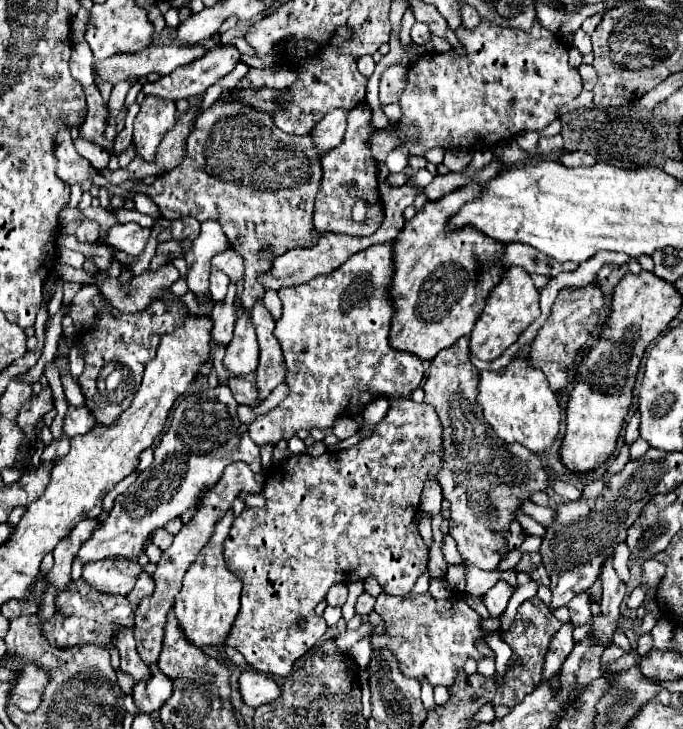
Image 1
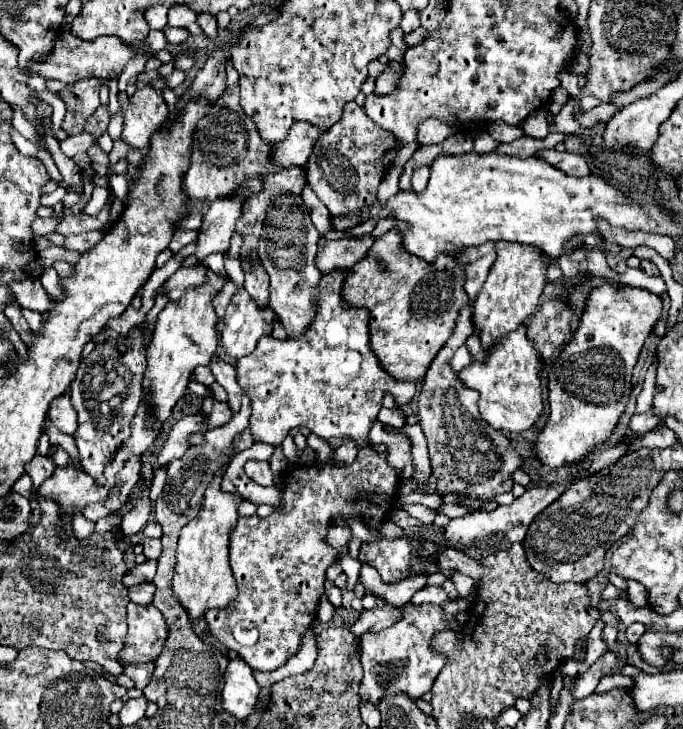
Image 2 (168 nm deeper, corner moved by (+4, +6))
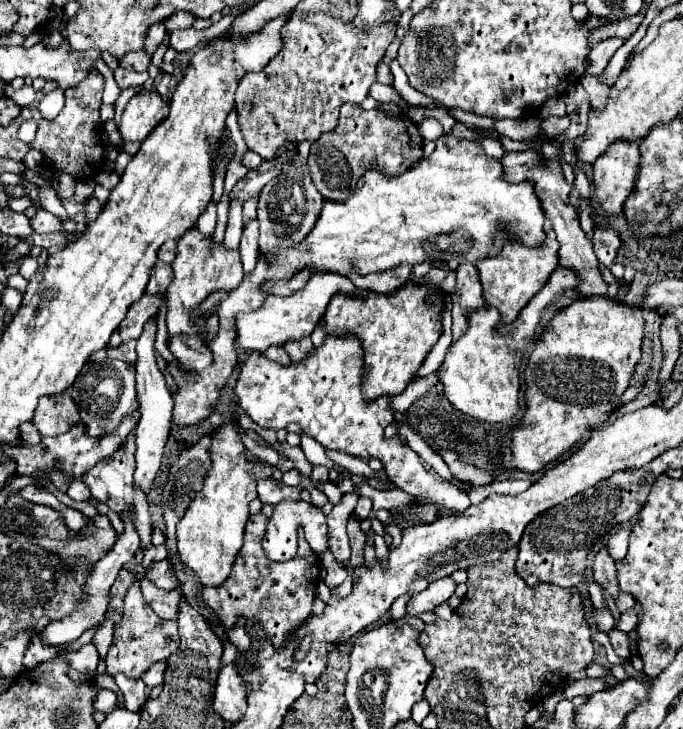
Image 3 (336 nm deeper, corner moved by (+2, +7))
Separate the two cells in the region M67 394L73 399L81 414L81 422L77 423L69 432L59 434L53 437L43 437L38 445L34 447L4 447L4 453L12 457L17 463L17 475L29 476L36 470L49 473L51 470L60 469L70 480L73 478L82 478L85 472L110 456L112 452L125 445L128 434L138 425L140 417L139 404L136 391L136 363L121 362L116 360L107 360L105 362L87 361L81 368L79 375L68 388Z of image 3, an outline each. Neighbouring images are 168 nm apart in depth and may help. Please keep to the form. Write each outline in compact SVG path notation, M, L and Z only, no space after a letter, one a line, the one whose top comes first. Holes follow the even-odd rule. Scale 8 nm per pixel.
M107 360L87 361L79 375L68 388L67 394L73 399L81 414L84 433L92 438L103 438L112 434L123 423L123 419L139 410L136 391L136 363Z
M138 411L126 416L123 419L123 423L121 423L112 434L103 438L86 436L84 433L84 424L80 422L77 423L74 428L70 428L69 432L53 437L43 437L40 441L41 443L34 447L4 447L4 453L16 461L17 475L29 476L36 470L49 473L54 468L59 468L69 480L72 477L80 479L85 475L85 472L95 467L98 462L105 459L106 456L110 456L110 454L119 449L120 446L125 445L128 434L138 425L139 417L140 412Z

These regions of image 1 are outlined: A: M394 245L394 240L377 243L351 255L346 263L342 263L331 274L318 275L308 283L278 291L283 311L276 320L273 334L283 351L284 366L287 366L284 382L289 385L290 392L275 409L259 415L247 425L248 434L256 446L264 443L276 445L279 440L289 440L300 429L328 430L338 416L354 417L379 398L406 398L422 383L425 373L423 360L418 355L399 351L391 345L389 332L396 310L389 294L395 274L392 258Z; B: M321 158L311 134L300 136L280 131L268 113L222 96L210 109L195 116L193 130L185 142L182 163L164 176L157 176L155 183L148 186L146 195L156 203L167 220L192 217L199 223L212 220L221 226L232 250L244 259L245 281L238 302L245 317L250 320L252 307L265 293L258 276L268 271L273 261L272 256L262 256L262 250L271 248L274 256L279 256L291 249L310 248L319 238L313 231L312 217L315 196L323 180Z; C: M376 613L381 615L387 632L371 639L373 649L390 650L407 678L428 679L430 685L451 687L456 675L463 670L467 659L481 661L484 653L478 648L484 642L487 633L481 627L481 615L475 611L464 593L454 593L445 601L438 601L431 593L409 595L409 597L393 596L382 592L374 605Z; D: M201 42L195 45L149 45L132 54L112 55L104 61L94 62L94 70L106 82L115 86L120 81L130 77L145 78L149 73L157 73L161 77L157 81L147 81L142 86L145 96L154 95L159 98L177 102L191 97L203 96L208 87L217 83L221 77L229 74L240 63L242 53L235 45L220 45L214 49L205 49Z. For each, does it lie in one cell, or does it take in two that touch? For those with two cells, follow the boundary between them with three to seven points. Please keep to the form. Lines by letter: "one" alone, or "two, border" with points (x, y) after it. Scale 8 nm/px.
A: one
B: one
C: one
D: two, border (207, 50), (199, 58), (186, 65), (178, 65), (161, 76)

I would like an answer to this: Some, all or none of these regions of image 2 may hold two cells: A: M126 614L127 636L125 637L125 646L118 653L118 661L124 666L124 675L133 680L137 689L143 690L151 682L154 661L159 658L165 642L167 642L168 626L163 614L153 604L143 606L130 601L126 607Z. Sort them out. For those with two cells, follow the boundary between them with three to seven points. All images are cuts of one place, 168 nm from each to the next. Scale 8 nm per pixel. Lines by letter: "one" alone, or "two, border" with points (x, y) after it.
A: two, border (153, 662), (132, 663), (124, 666)

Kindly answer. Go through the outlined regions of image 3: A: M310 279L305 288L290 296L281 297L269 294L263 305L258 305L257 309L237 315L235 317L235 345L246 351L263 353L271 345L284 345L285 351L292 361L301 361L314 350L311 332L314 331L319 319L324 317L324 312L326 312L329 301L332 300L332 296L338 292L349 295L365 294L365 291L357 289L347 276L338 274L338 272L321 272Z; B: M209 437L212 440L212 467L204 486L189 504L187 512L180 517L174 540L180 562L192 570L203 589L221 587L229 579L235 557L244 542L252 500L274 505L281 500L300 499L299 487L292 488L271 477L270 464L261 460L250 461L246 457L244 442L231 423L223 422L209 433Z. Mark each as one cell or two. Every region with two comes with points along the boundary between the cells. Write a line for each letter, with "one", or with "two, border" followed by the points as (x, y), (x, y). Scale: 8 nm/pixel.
A: two, border (310, 335), (306, 334), (290, 339), (283, 344)
B: two, border (270, 477), (260, 476), (256, 480), (255, 488), (258, 498)

